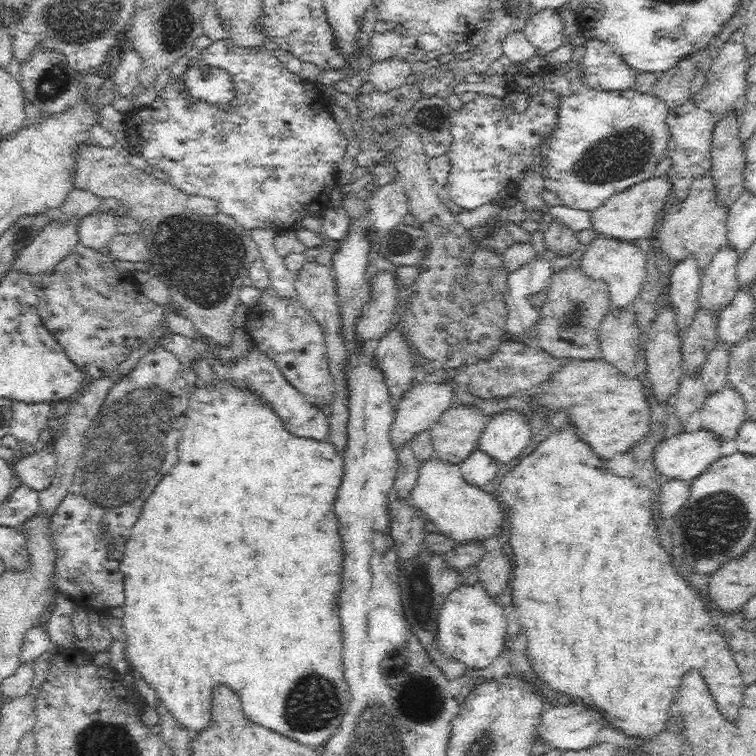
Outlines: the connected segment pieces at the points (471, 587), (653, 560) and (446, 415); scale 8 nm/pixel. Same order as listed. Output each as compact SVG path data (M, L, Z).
M482 581L460 583L438 609L431 648L446 661L461 663L470 670L484 669L502 657L502 652L507 648L509 631L503 612L504 604L498 601L497 595L488 593Z
M566 420L560 428L552 428L550 434L534 448L534 452L530 452L526 456L520 454L514 462L516 464L512 468L508 466L508 470L504 470L506 474L502 476L498 486L502 492L500 500L503 500L504 504L506 503L504 506L509 514L509 542L515 556L513 568L515 577L512 580L513 604L516 605L521 626L526 624L524 627L528 628L526 654L531 659L532 669L538 676L549 683L553 689L561 693L568 693L572 698L573 696L579 697L580 702L592 706L596 711L604 708L605 712L602 713L602 716L606 716L609 726L620 729L624 735L650 736L650 734L662 730L662 724L664 724L664 718L667 718L666 714L668 714L668 706L670 706L670 696L672 696L672 690L676 690L680 686L680 676L684 674L684 670L688 666L696 664L697 670L702 670L708 685L712 688L712 694L714 694L720 710L730 718L736 717L746 685L741 671L734 661L724 629L718 625L714 613L708 607L710 604L704 600L703 594L700 593L696 585L678 574L674 558L660 544L662 528L658 526L656 516L654 516L656 491L635 477L614 476L610 466L606 464L606 460L600 458L592 450L592 446L578 436L578 430L570 420Z
M456 402L448 407L430 428L434 454L459 463L474 449L489 417L477 404Z

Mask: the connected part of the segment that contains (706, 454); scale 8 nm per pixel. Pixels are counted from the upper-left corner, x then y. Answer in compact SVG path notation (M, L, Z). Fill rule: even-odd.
M704 426L700 430L681 430L660 441L654 454L656 467L666 479L680 478L692 482L709 464L722 456L722 441L722 435Z

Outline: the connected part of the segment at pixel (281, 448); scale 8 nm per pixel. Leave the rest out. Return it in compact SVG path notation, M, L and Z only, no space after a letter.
M216 376L213 380L198 380L188 393L187 419L176 442L180 464L164 476L154 492L146 498L138 520L134 522L122 558L117 566L123 582L123 611L121 624L127 636L124 653L131 671L154 688L172 714L191 731L202 730L210 716L210 688L216 682L230 684L242 698L244 712L255 722L268 726L304 744L321 748L336 733L349 705L349 686L342 674L340 656L341 626L338 622L338 594L342 590L344 572L344 542L338 532L338 518L334 512L334 498L343 472L343 456L329 440L304 438L289 431L284 419L272 403L252 387L243 387L232 377Z

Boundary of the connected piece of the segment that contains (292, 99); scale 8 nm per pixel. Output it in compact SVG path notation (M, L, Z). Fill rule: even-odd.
M231 36L212 41L212 44L201 48L198 54L188 62L188 66L183 74L172 74L166 86L157 92L156 98L144 106L134 107L123 115L123 123L126 127L127 138L123 147L127 152L142 156L150 168L162 169L166 173L168 183L176 189L182 190L188 195L200 195L208 197L216 202L218 213L223 213L234 218L246 230L264 229L276 232L298 229L302 220L306 217L321 216L331 205L331 191L338 185L337 164L346 154L347 140L344 134L338 129L336 121L333 119L330 105L330 98L326 97L324 89L316 82L304 80L300 73L292 73L276 59L273 52L265 49L264 46L244 46L236 43ZM192 68L204 69L205 71L223 70L230 81L230 90L234 92L232 100L228 104L212 104L208 100L194 100L190 94L190 82L188 82L188 72Z

